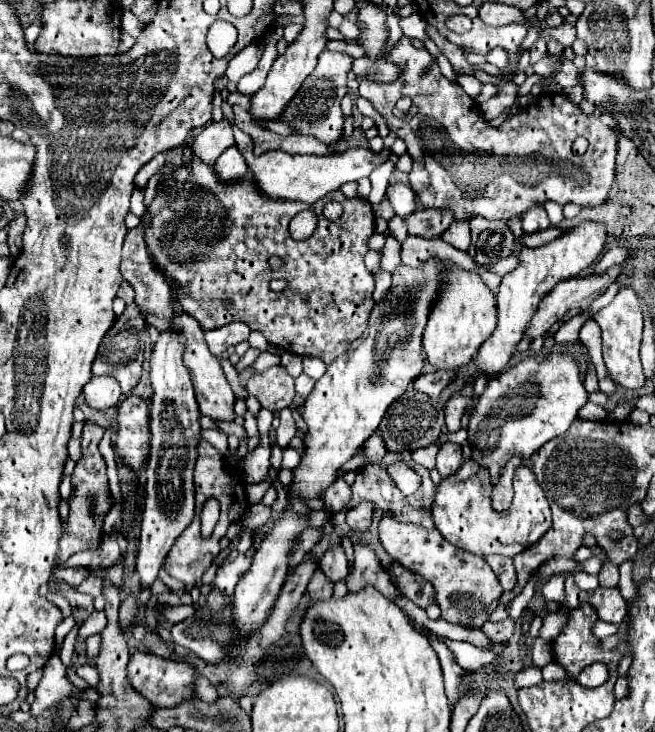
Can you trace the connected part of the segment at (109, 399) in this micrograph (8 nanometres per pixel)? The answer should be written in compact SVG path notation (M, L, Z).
M93 377L83 387L83 397L93 409L109 409L119 403L121 387L113 377Z

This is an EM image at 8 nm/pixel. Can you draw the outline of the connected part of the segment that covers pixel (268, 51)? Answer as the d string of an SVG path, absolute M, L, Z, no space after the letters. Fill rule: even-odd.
M267 45L259 65L251 73L247 73L245 77L241 77L237 81L237 93L241 93L241 95L253 95L253 93L257 93L265 85L267 73L269 73L269 69L271 69L275 59L277 59L277 49L273 45Z

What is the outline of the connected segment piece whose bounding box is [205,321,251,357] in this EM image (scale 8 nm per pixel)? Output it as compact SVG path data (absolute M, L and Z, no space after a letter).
M233 321L233 323L225 325L225 327L207 331L205 339L207 339L209 351L215 353L215 357L221 357L221 353L227 351L229 347L235 347L237 343L249 339L249 333L251 333L251 329L245 327L243 321Z

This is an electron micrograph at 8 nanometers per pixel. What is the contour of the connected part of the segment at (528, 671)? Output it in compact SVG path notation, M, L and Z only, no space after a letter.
M525 667L514 676L514 682L518 688L531 687L542 681L542 672L537 667Z

